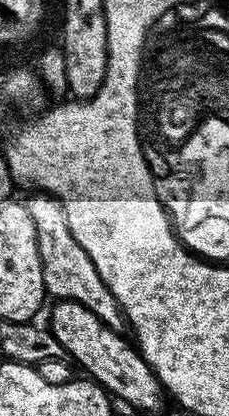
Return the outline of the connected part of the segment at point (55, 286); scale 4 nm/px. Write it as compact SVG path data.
M35 194L39 196L26 197L25 203L29 210L29 218L33 218L33 226L37 230L37 250L41 254L41 270L45 282L45 293L48 297L55 296L56 301L72 300L85 310L97 314L105 326L109 326L114 332L123 332L125 317L122 308L119 307L117 298L105 286L101 274L97 274L97 266L81 250L81 242L73 238L69 230L69 218L65 218L63 203L54 196Z

